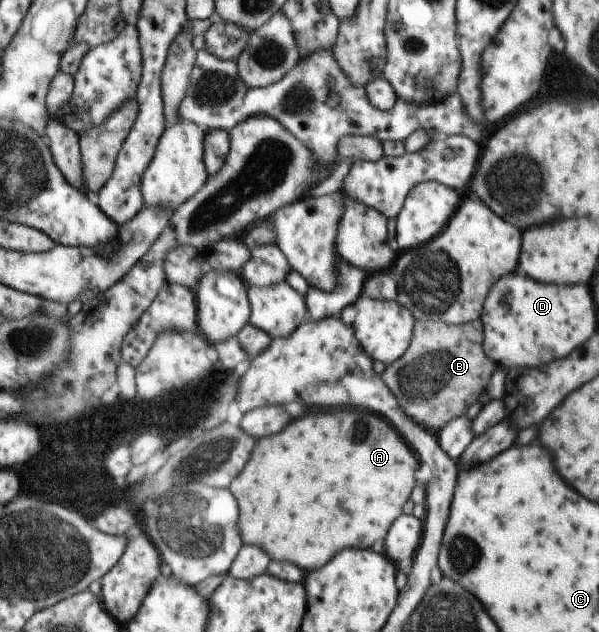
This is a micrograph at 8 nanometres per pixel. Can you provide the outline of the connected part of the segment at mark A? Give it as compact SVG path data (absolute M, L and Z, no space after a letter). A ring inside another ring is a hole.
M360 408L309 412L301 420L297 418L287 424L279 434L261 438L254 446L239 477L228 487L238 503L242 544L261 547L269 559L288 561L309 571L325 566L347 546L371 549L376 540L385 538L391 522L410 499L417 484L415 472L421 465L387 420L375 413L365 414Z

